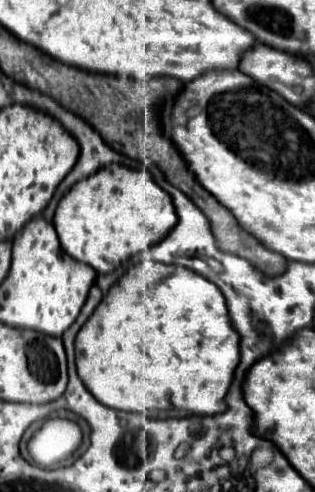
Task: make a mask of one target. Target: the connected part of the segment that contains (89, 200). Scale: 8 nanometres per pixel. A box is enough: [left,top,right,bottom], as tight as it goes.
[53,164,177,274]

